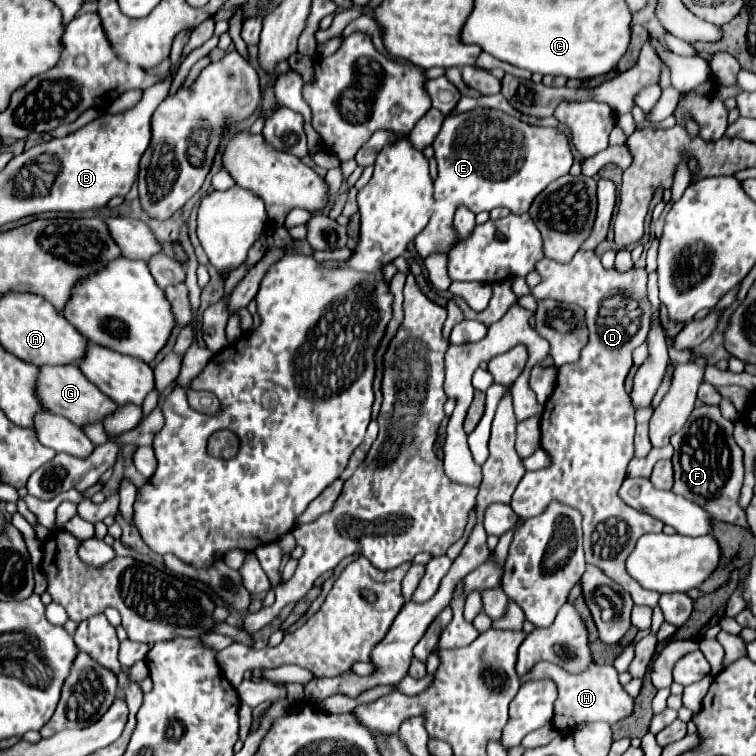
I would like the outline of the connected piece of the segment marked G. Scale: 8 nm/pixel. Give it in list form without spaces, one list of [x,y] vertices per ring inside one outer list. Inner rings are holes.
[[[56,365],[56,367],[40,367],[40,379],[36,393],[42,401],[42,405],[56,415],[62,415],[70,419],[78,427],[86,427],[92,423],[102,423],[106,417],[110,417],[116,411],[116,403],[106,397],[96,385],[92,385],[84,373],[80,373],[78,365]]]

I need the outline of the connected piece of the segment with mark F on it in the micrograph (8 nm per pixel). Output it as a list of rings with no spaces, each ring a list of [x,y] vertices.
[[[702,405],[692,411],[686,425],[672,435],[674,447],[674,493],[702,505],[718,521],[746,525],[744,509],[738,507],[738,495],[742,487],[744,467],[742,467],[742,449],[734,441],[734,425],[720,415],[718,407]]]

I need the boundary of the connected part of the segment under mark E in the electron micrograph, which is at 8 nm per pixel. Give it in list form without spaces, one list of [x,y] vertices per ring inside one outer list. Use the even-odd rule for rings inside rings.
[[[488,107],[448,115],[432,147],[438,161],[438,177],[434,181],[432,217],[416,237],[416,251],[422,259],[434,251],[450,249],[456,239],[453,217],[460,205],[466,205],[472,213],[492,211],[494,207],[506,207],[518,215],[526,213],[546,185],[566,175],[572,167],[572,145],[564,131],[528,125]]]

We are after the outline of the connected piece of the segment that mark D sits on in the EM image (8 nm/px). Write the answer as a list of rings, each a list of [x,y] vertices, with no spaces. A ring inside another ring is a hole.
[[[578,251],[574,259],[566,265],[556,263],[552,259],[544,259],[538,263],[538,273],[542,277],[540,285],[534,287],[536,299],[558,299],[562,303],[576,303],[586,311],[586,327],[588,327],[588,343],[580,353],[580,359],[576,363],[566,363],[558,367],[558,379],[556,387],[550,395],[550,399],[544,405],[544,413],[540,419],[540,431],[542,439],[540,445],[550,457],[550,465],[540,471],[528,471],[522,481],[518,483],[510,507],[520,519],[528,519],[534,515],[540,515],[546,505],[556,499],[560,503],[566,503],[570,507],[576,507],[584,515],[584,553],[586,563],[596,565],[602,569],[612,581],[622,585],[634,599],[636,605],[658,605],[658,593],[646,591],[640,587],[624,569],[624,563],[628,559],[628,553],[636,547],[636,541],[644,533],[660,533],[664,523],[648,513],[640,513],[632,509],[630,505],[624,505],[624,501],[618,495],[618,489],[622,481],[626,479],[626,467],[628,461],[634,457],[634,407],[630,401],[630,395],[624,391],[624,379],[632,367],[632,351],[646,341],[648,329],[650,329],[650,315],[652,307],[646,297],[646,271],[644,269],[632,269],[624,275],[612,271],[604,271],[600,257],[594,251]]]

